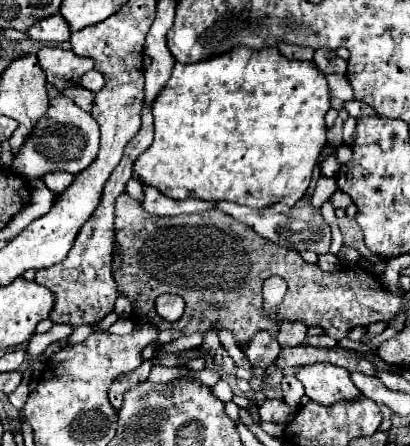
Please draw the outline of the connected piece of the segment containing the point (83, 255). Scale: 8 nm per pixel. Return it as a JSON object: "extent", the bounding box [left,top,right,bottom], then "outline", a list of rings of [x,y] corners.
{"extent":[36,102,154,326],"outline":[[[142,102],[142,128],[136,134],[136,138],[132,138],[132,142],[128,142],[128,150],[124,150],[124,158],[120,160],[120,166],[116,166],[116,170],[112,170],[104,192],[102,192],[102,202],[96,208],[94,216],[82,226],[80,234],[76,236],[76,242],[72,246],[72,250],[68,252],[68,256],[64,258],[64,262],[38,270],[36,272],[36,282],[46,286],[54,298],[58,300],[58,304],[54,304],[50,320],[54,324],[72,324],[82,326],[82,324],[96,324],[100,322],[104,316],[108,316],[114,310],[114,300],[118,296],[116,292],[116,282],[112,278],[112,244],[114,244],[114,200],[124,192],[126,182],[132,178],[132,164],[134,160],[148,150],[148,146],[152,144],[154,138],[154,124],[152,124],[152,110],[146,102]]]}

